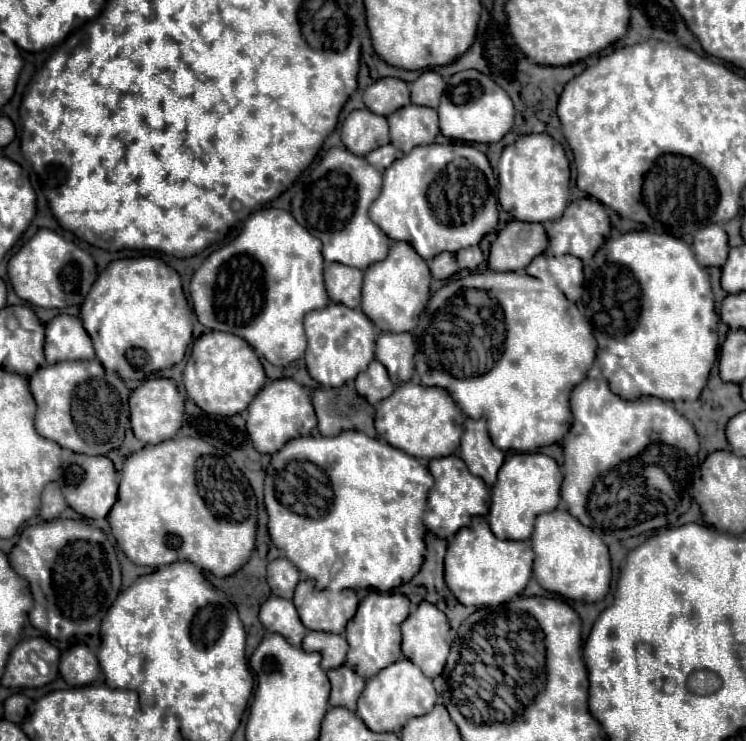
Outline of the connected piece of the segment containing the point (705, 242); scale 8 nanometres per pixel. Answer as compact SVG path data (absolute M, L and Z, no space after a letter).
M719 224L697 230L693 236L693 250L701 266L719 266L721 268L729 252L727 232Z

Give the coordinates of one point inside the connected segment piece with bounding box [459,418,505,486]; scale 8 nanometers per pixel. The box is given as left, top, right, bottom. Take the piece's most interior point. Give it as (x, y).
(477, 451)

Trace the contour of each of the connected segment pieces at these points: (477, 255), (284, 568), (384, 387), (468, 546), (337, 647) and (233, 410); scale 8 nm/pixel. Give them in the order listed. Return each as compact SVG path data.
M469 246L465 250L459 250L455 256L457 256L457 264L467 270L477 270L477 266L485 260L479 246Z
M277 558L267 566L267 582L275 596L293 598L293 590L299 582L299 570L287 558Z
M373 360L373 362L369 364L369 368L357 376L355 386L357 386L357 392L359 392L369 404L381 402L383 398L387 398L387 396L395 390L393 382L391 382L389 376L387 376L385 366L381 366L381 362L377 362L377 360Z
M483 516L471 518L467 528L461 528L447 548L445 582L463 606L499 606L519 596L533 566L533 550L529 542L499 540Z
M307 632L303 638L303 650L319 652L323 670L333 670L345 662L349 644L343 634L321 634L321 632Z
M205 332L193 344L191 360L187 372L183 376L183 384L187 396L195 400L195 404L207 414L233 416L243 412L249 402L257 396L257 392L265 386L267 376L259 356L253 348L235 334L227 332Z

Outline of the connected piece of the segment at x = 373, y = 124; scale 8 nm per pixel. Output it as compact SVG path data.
M353 110L343 126L341 126L341 140L347 150L357 156L365 156L371 150L389 144L389 128L387 118L377 116L365 110Z

